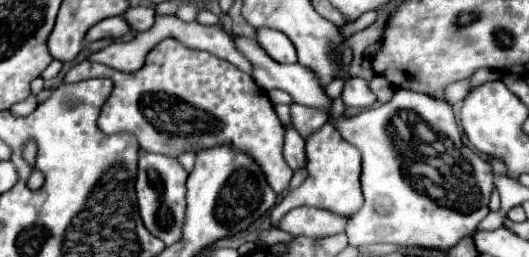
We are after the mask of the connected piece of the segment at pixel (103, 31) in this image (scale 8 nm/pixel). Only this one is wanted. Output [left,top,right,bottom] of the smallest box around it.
[86,16,130,42]

